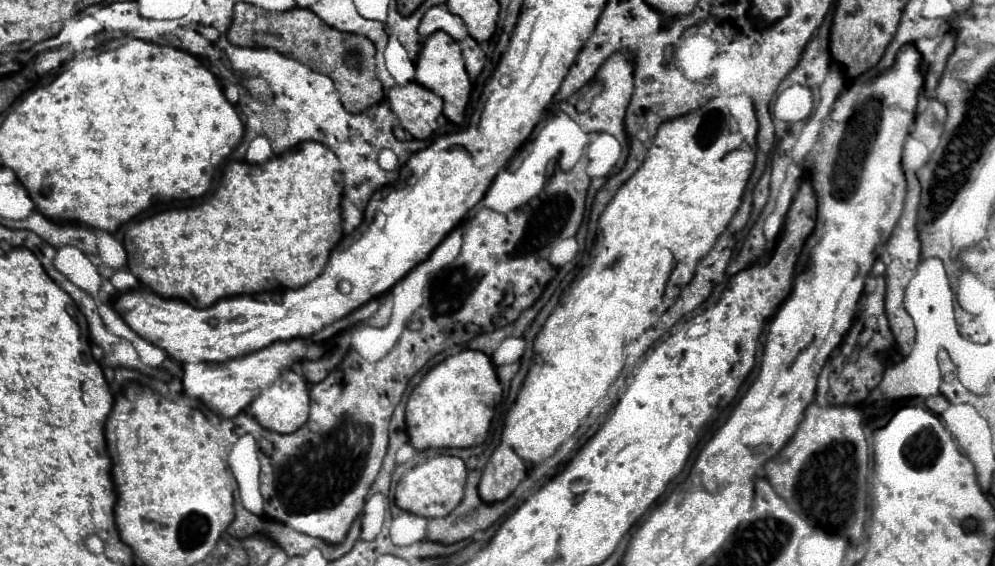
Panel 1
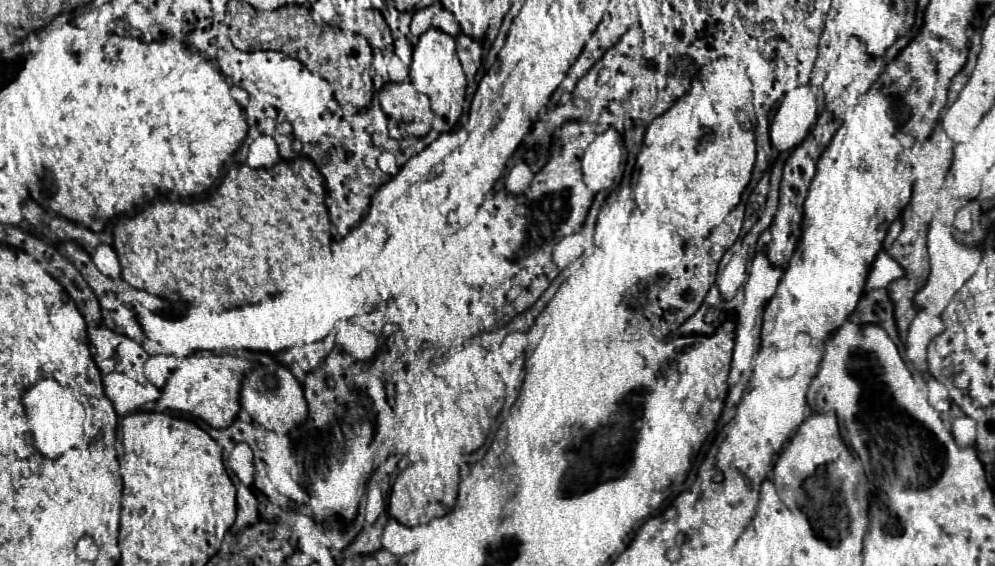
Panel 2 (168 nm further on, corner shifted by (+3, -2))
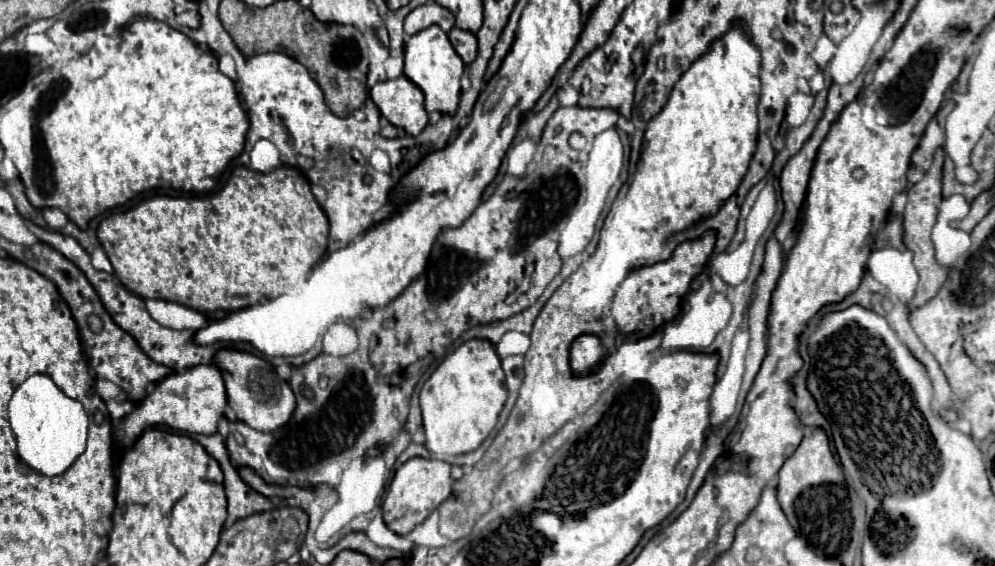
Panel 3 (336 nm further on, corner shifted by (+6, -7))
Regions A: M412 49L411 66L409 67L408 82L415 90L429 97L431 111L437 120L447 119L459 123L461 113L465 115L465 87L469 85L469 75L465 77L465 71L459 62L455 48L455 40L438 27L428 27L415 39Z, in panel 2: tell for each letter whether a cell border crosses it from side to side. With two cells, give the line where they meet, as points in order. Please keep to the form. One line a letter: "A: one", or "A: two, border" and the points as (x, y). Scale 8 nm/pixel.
A: one

